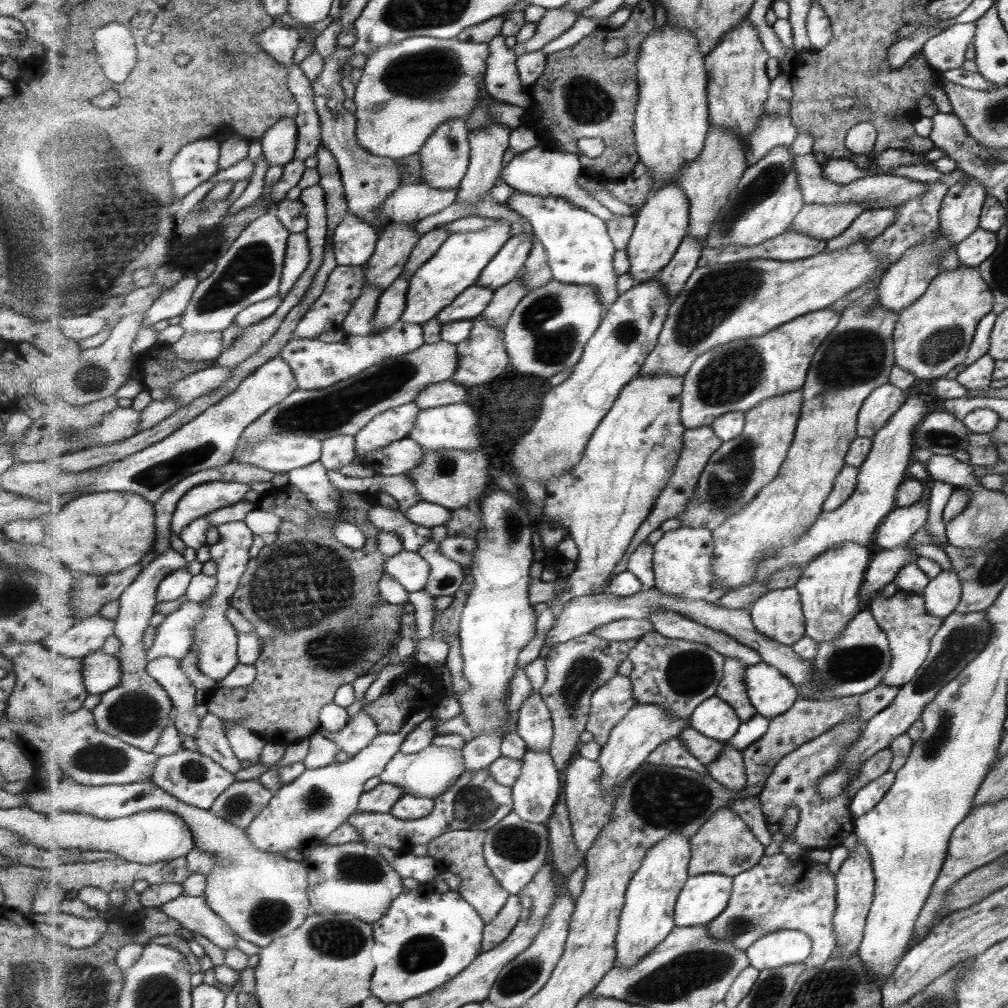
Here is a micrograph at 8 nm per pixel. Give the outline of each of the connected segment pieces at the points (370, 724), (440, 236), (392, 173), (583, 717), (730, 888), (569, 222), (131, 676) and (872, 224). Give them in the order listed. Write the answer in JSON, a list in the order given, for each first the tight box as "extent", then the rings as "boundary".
[{"extent":[319,712,380,758],"boundary":[[[359,712],[355,718],[350,718],[349,723],[339,732],[328,732],[320,727],[319,733],[333,739],[343,751],[347,751],[352,758],[367,748],[380,733],[375,720],[367,712]]]},{"extent":[404,227,451,278],"boundary":[[[437,227],[431,232],[427,232],[414,248],[409,262],[404,268],[404,274],[411,278],[435,253],[442,247],[442,244],[450,238],[451,232],[445,227]]]},{"extent":[312,47,402,228],"boundary":[[[336,47],[334,53],[324,60],[323,71],[312,84],[314,91],[315,106],[320,114],[322,124],[322,144],[327,147],[337,159],[342,181],[344,182],[344,193],[347,199],[349,212],[370,225],[379,228],[378,212],[383,203],[402,185],[402,174],[399,164],[391,157],[382,157],[371,154],[359,144],[356,128],[358,120],[349,112],[345,105],[347,98],[341,86],[341,80],[347,75],[348,67],[341,67],[341,62],[355,56],[354,48]]]},{"extent":[540,632,638,787],"boundary":[[[592,632],[555,645],[546,657],[547,680],[540,692],[550,708],[554,721],[554,740],[550,748],[565,787],[566,770],[571,760],[578,755],[581,734],[589,723],[594,692],[617,674],[621,662],[629,658],[637,646],[638,639],[605,640]]]},{"extent":[676,872,734,927],"boundary":[[[718,872],[688,879],[676,904],[676,927],[707,926],[726,911],[734,892],[734,875]]]},{"extent":[507,190,621,317],"boundary":[[[515,190],[507,200],[507,206],[530,221],[535,238],[547,249],[549,266],[555,279],[565,284],[595,285],[598,288],[605,317],[621,296],[617,290],[619,274],[614,265],[618,250],[609,235],[608,224],[562,196],[532,195]]]},{"extent":[92,547,189,752],"boundary":[[[169,547],[167,552],[151,561],[139,574],[134,584],[126,589],[120,600],[119,613],[115,619],[115,636],[121,639],[122,647],[119,660],[122,664],[122,683],[112,691],[102,693],[99,706],[92,711],[99,729],[107,734],[117,736],[123,742],[132,744],[144,751],[153,752],[158,746],[162,732],[171,726],[171,713],[174,701],[169,693],[159,684],[148,671],[149,652],[143,642],[145,631],[149,628],[149,620],[155,614],[158,603],[158,587],[171,574],[187,568],[189,562],[183,558],[183,553]]]},{"extent":[826,207,896,252],"boundary":[[[896,207],[873,208],[863,211],[851,222],[842,235],[828,242],[826,250],[833,252],[856,243],[860,239],[867,239],[871,242],[875,236],[882,235],[886,231],[896,216]]]}]

